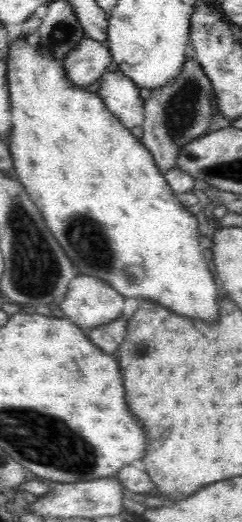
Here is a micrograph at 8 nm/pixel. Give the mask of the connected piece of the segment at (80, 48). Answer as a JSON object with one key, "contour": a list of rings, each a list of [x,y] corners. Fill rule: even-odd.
{"contour":[[[85,36],[63,59],[65,76],[74,87],[87,89],[113,67],[113,58],[106,43]]]}

